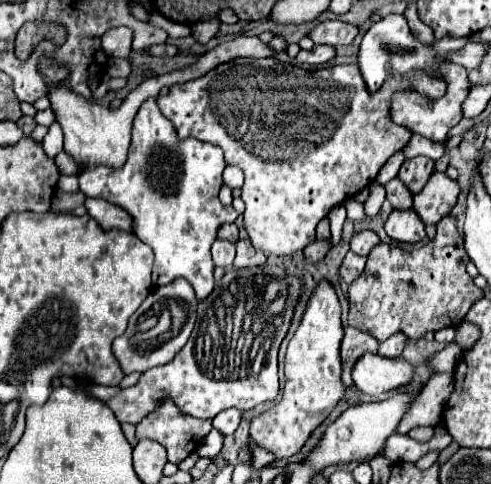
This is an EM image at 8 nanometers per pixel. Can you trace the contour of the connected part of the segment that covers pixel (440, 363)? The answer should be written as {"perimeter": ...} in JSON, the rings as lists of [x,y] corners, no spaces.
{"perimeter":[[[452,342],[430,360],[430,366],[434,372],[452,372],[456,368],[460,356],[462,356],[460,346],[456,342]]]}

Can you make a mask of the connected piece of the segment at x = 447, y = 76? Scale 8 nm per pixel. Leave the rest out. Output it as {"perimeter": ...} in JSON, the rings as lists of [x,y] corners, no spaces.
{"perimeter":[[[448,62],[448,66],[444,66],[444,70],[440,70],[440,78],[448,84],[448,88],[446,88],[446,94],[436,98],[436,100],[422,98],[422,94],[414,92],[414,90],[394,94],[392,96],[392,106],[390,106],[392,122],[408,128],[414,134],[430,138],[434,142],[444,142],[450,128],[456,126],[462,120],[462,108],[460,106],[470,92],[470,82],[468,82],[468,70],[458,66],[458,64],[452,64],[452,62]]]}

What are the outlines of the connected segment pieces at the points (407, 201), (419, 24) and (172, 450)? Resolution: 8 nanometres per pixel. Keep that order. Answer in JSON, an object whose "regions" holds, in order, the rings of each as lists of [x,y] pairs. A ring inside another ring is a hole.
{"regions":[[[[390,180],[386,184],[386,198],[396,210],[410,210],[412,208],[412,192],[398,180]]],[[[410,4],[410,6],[406,8],[404,16],[406,16],[406,20],[408,20],[408,24],[410,24],[410,30],[412,30],[412,34],[416,36],[416,40],[422,40],[422,42],[426,42],[428,46],[432,46],[432,42],[434,42],[434,32],[418,18],[418,14],[416,14],[416,4]]],[[[168,400],[148,414],[136,426],[136,438],[156,440],[168,452],[168,462],[180,464],[190,456],[202,442],[202,438],[212,430],[210,420],[198,420],[192,416],[180,414],[180,410]]]]}

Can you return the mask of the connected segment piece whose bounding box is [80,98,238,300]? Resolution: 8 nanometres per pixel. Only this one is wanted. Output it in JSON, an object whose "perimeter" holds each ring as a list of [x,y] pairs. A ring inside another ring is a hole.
{"perimeter":[[[148,98],[142,102],[134,124],[132,124],[132,142],[130,142],[130,150],[128,150],[128,158],[124,162],[122,168],[108,168],[108,166],[92,166],[92,168],[82,168],[82,180],[80,180],[80,192],[84,196],[92,196],[92,198],[104,198],[120,208],[124,208],[130,216],[132,216],[132,232],[146,242],[154,252],[154,264],[152,268],[152,284],[154,286],[166,286],[168,282],[174,282],[176,278],[186,278],[198,300],[204,300],[212,288],[214,288],[214,264],[210,258],[210,246],[216,240],[216,230],[222,226],[222,222],[234,222],[238,218],[238,212],[234,208],[226,208],[220,204],[218,200],[218,190],[222,186],[222,172],[226,168],[224,162],[224,152],[220,150],[220,146],[214,144],[206,144],[200,142],[196,138],[176,138],[176,130],[172,126],[172,122],[160,112],[156,98]],[[156,152],[170,152],[174,156],[180,158],[180,170],[182,174],[178,176],[178,188],[176,192],[164,194],[160,186],[154,186],[148,182],[148,170],[150,170],[150,156]],[[186,228],[186,252],[180,254],[180,234]]]}

